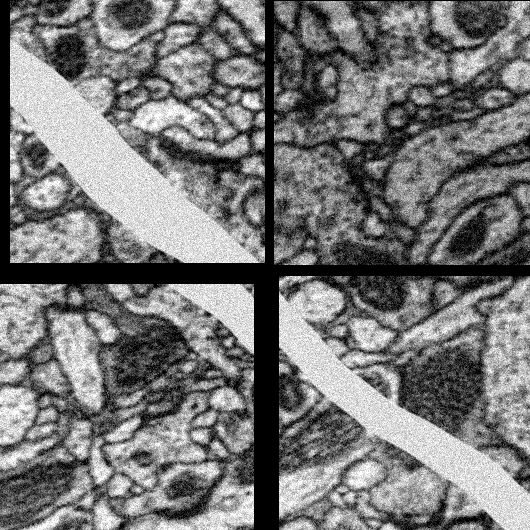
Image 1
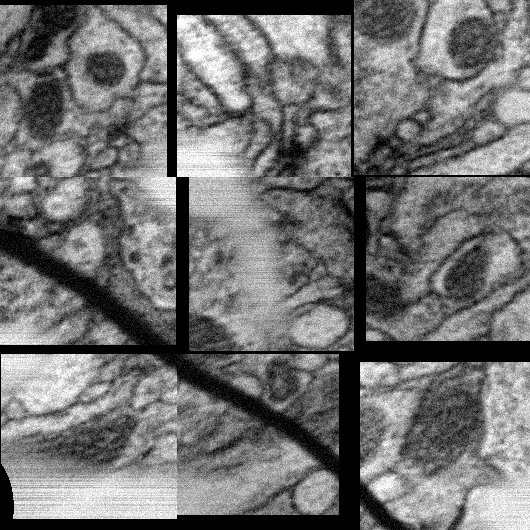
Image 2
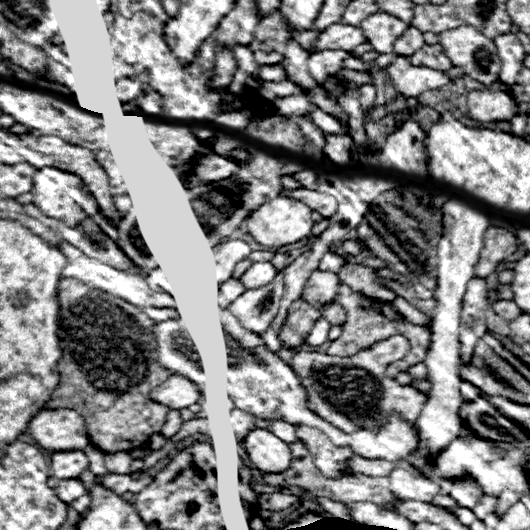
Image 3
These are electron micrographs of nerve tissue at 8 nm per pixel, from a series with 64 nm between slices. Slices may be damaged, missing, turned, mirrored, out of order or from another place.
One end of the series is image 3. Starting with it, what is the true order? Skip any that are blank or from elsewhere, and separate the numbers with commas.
3, 1, 2

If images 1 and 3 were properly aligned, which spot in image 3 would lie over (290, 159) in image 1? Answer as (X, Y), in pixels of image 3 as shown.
(279, 136)

